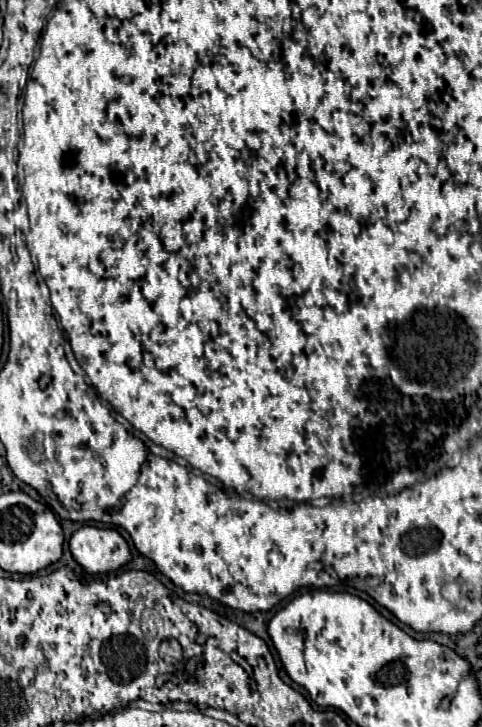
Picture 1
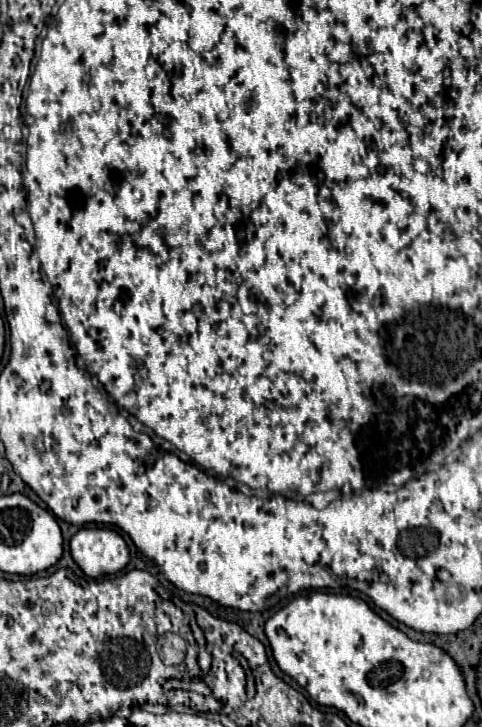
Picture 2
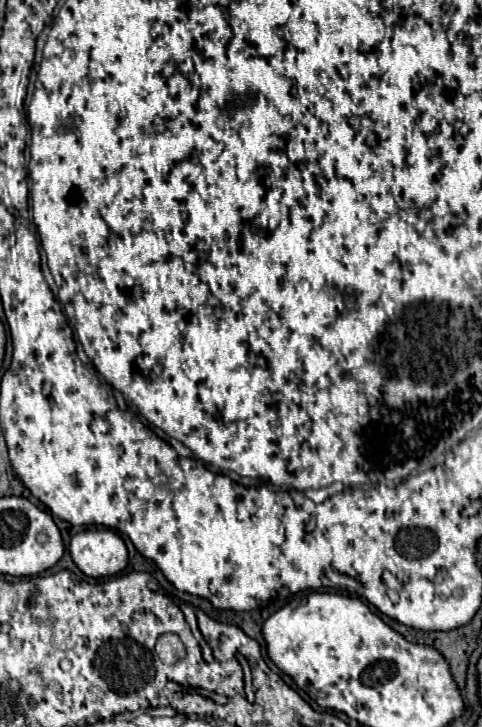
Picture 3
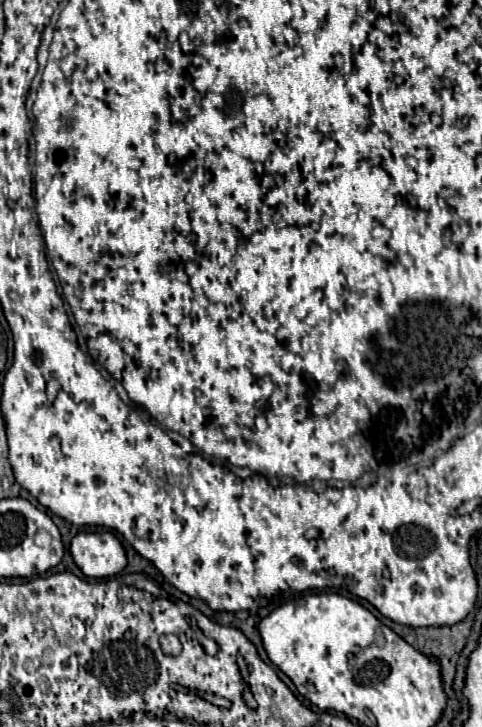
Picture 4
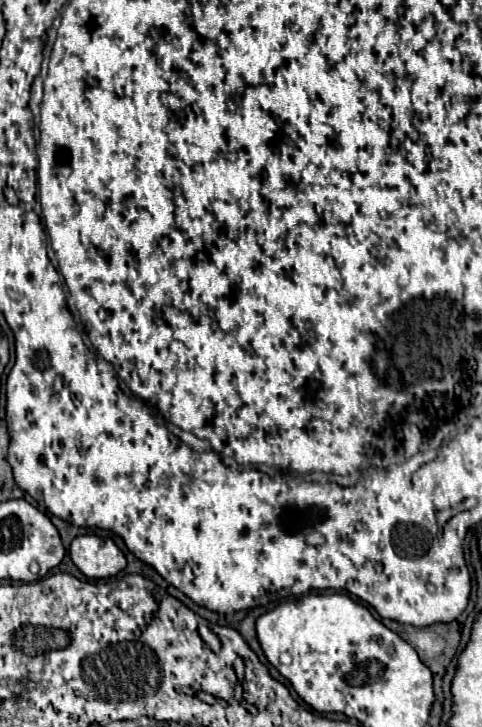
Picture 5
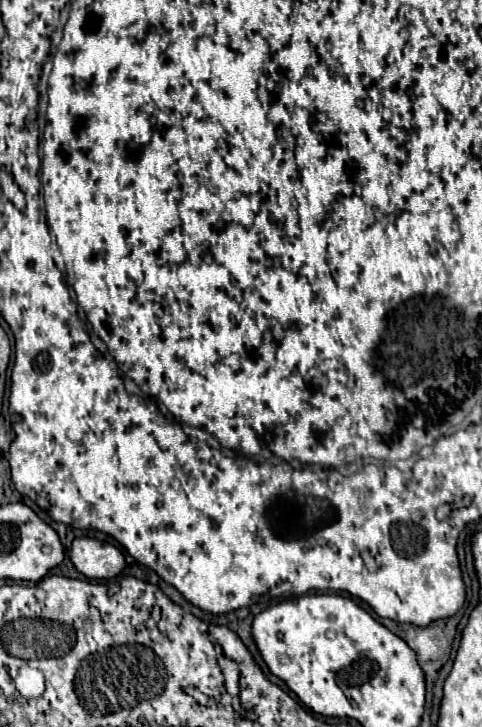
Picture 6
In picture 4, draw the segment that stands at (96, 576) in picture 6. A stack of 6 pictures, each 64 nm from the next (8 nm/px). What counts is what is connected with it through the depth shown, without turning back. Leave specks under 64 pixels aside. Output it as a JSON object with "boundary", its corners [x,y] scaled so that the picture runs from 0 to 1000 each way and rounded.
{"boundary":[[[170,732],[149,740],[145,762],[174,792],[224,795],[261,781],[261,762],[232,732]]]}

